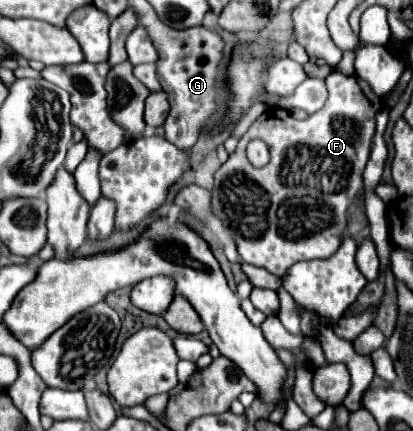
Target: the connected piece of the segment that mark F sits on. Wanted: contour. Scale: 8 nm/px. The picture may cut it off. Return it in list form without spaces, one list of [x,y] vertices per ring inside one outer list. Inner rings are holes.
[[[330,73],[328,77],[330,97],[314,115],[306,119],[294,119],[286,109],[272,107],[262,113],[248,133],[242,135],[236,151],[214,175],[212,211],[220,219],[228,219],[228,227],[238,245],[238,253],[244,263],[264,267],[270,273],[284,277],[292,263],[308,259],[324,259],[340,245],[340,235],[346,227],[346,211],[362,189],[362,171],[370,155],[372,135],[376,131],[374,115],[380,109],[380,97],[356,75]],[[250,139],[266,141],[270,149],[270,163],[266,167],[254,167],[246,157],[246,145]]]

